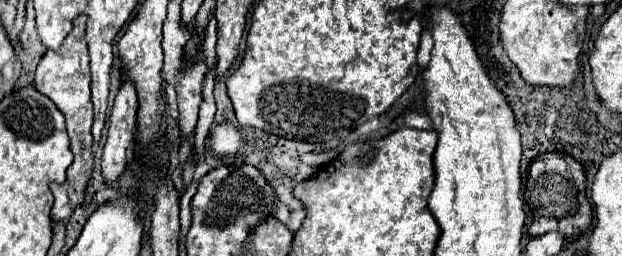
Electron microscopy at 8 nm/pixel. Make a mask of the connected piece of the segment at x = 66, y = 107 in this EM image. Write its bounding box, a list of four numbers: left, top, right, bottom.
[34,16,94,220]

